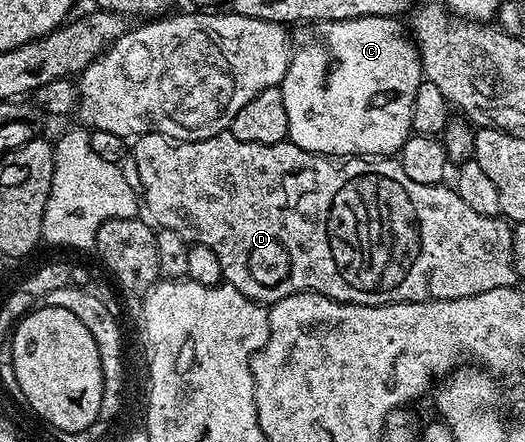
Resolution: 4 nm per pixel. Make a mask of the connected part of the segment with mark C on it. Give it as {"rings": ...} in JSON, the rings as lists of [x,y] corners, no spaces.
{"rings":[[[348,18],[334,22],[310,22],[291,38],[292,50],[285,79],[281,81],[287,107],[288,141],[312,154],[326,156],[393,156],[411,137],[411,108],[423,80],[417,43],[397,18]]]}

